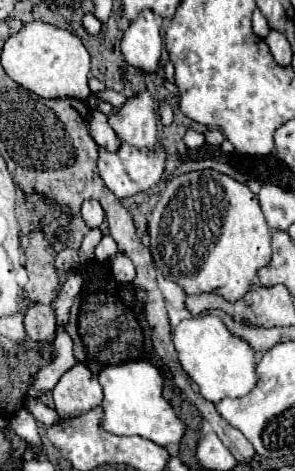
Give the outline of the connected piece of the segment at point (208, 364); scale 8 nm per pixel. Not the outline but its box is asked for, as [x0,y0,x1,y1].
[173,315,257,403]

